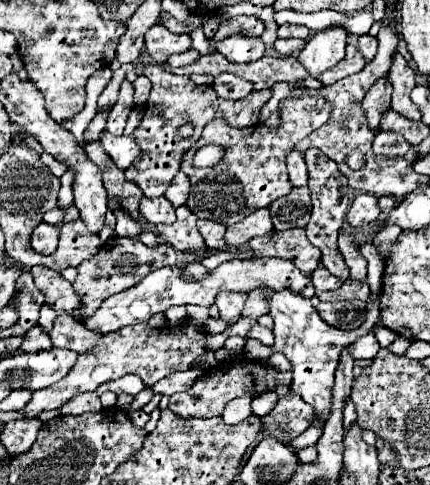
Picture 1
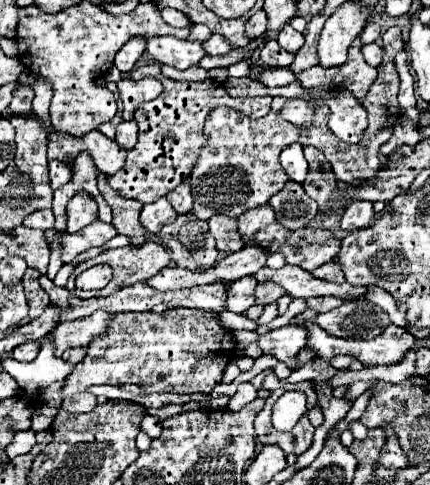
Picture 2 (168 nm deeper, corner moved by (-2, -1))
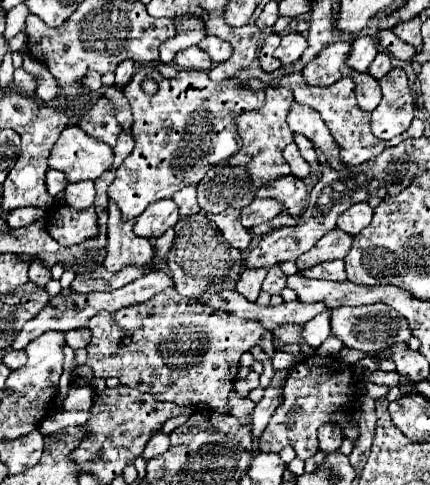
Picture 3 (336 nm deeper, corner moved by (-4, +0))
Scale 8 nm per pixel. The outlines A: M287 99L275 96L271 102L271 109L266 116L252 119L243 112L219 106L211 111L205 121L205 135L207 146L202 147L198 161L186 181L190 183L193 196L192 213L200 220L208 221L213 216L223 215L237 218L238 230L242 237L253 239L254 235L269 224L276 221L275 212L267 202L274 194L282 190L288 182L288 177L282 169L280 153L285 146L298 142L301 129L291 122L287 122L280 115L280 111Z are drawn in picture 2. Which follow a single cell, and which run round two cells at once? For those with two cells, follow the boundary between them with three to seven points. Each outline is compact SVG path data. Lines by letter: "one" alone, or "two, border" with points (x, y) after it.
A: two, border (267, 203), (247, 209), (236, 217)

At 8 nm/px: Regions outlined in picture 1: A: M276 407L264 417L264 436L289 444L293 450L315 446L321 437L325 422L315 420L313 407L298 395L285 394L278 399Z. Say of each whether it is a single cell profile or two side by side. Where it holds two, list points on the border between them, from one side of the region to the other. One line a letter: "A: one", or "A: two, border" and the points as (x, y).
A: two, border (315, 420), (294, 436), (289, 443)

